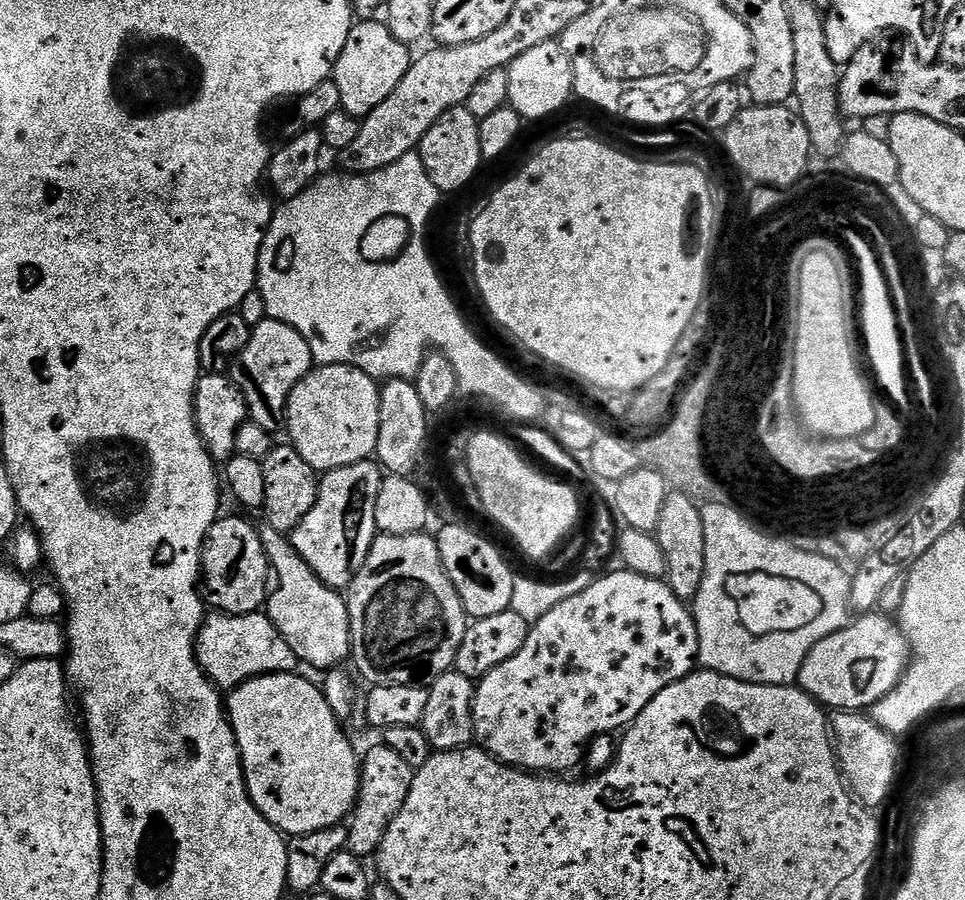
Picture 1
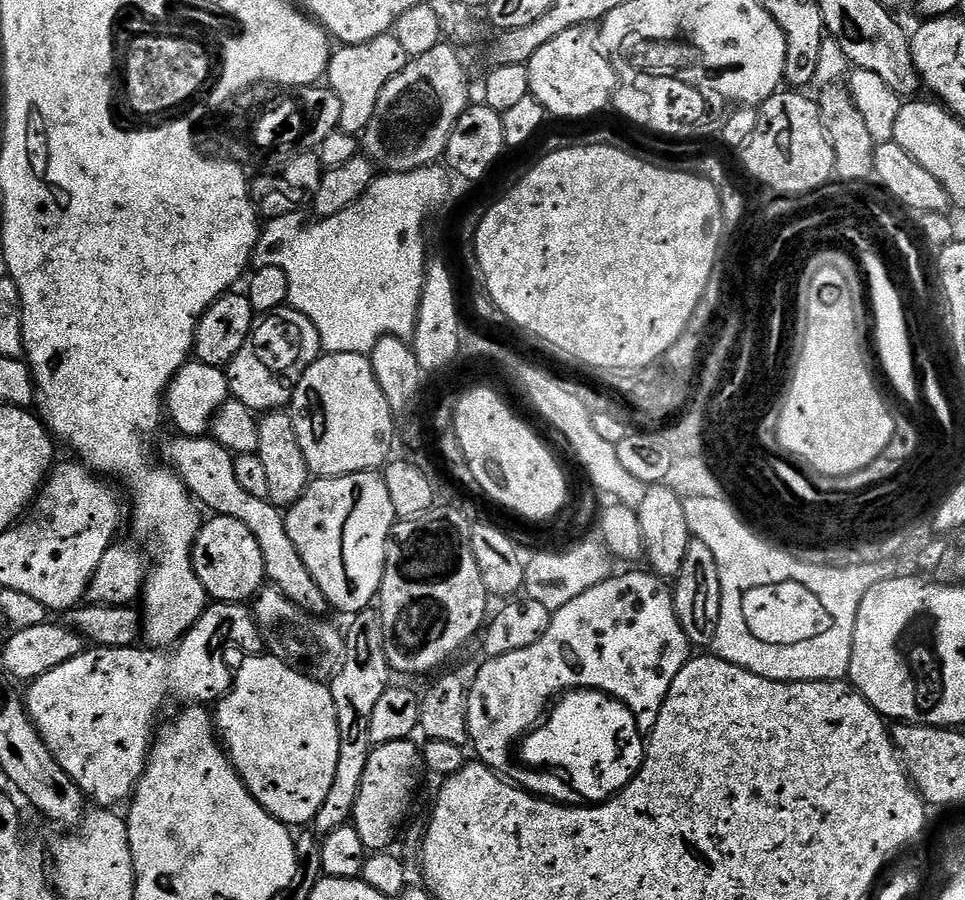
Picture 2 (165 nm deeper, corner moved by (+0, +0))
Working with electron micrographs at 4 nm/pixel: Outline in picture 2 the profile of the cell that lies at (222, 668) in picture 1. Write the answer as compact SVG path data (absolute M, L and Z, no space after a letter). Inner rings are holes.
M209 603L208 607L204 609L204 613L198 618L195 626L171 650L153 650L148 646L143 646L144 648L140 648L141 646L133 646L131 648L103 648L92 646L82 654L78 654L78 658L70 658L70 662L62 662L62 666L50 670L46 674L42 674L37 680L33 680L27 685L28 696L26 695L26 707L28 709L28 717L32 719L33 724L40 731L40 736L46 742L46 746L52 751L53 758L59 762L62 770L66 770L66 774L70 774L70 778L80 787L85 797L91 803L93 800L93 805L111 809L113 806L116 806L112 804L122 803L121 805L123 805L131 797L132 793L135 792L136 783L140 781L140 775L144 772L144 763L148 761L148 754L154 739L154 729L161 719L161 717L159 718L160 711L163 710L164 703L171 696L177 696L180 700L188 700L184 702L192 706L212 706L223 697L226 691L226 680L224 684L224 640L229 640L230 643L237 644L242 650L241 653L244 654L256 654L261 651L262 641L260 638L260 630L256 627L256 622L252 618L251 611L243 603Z

